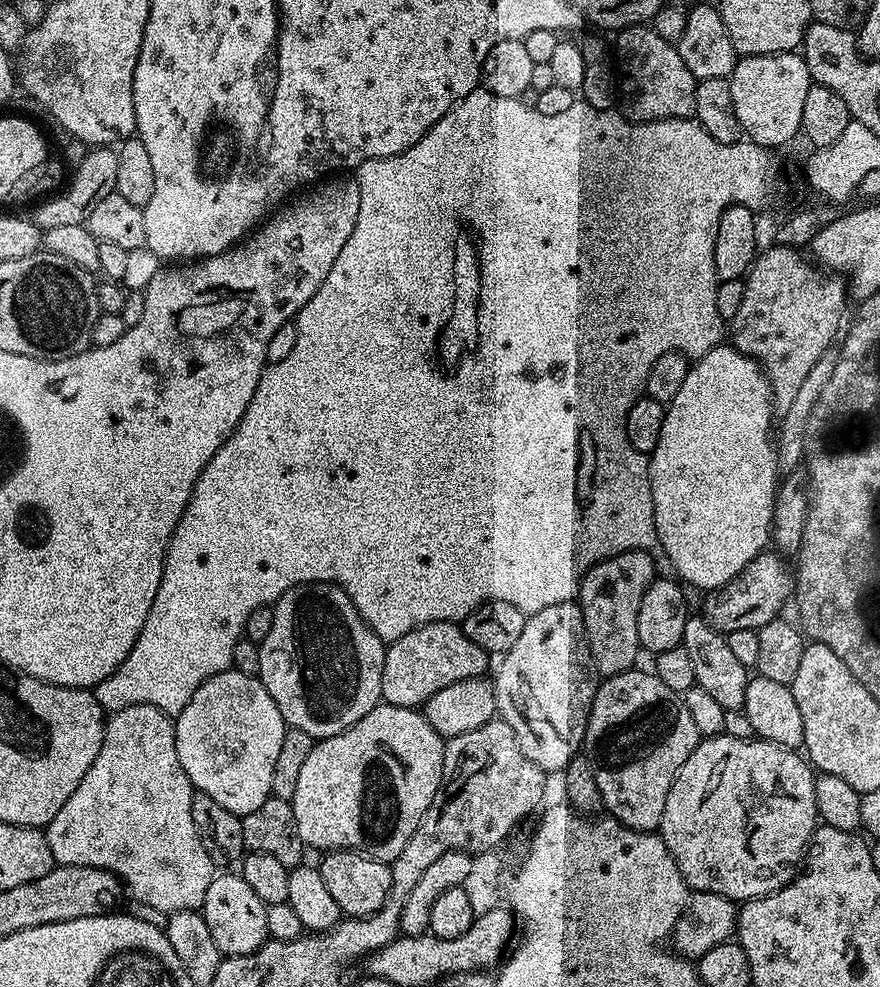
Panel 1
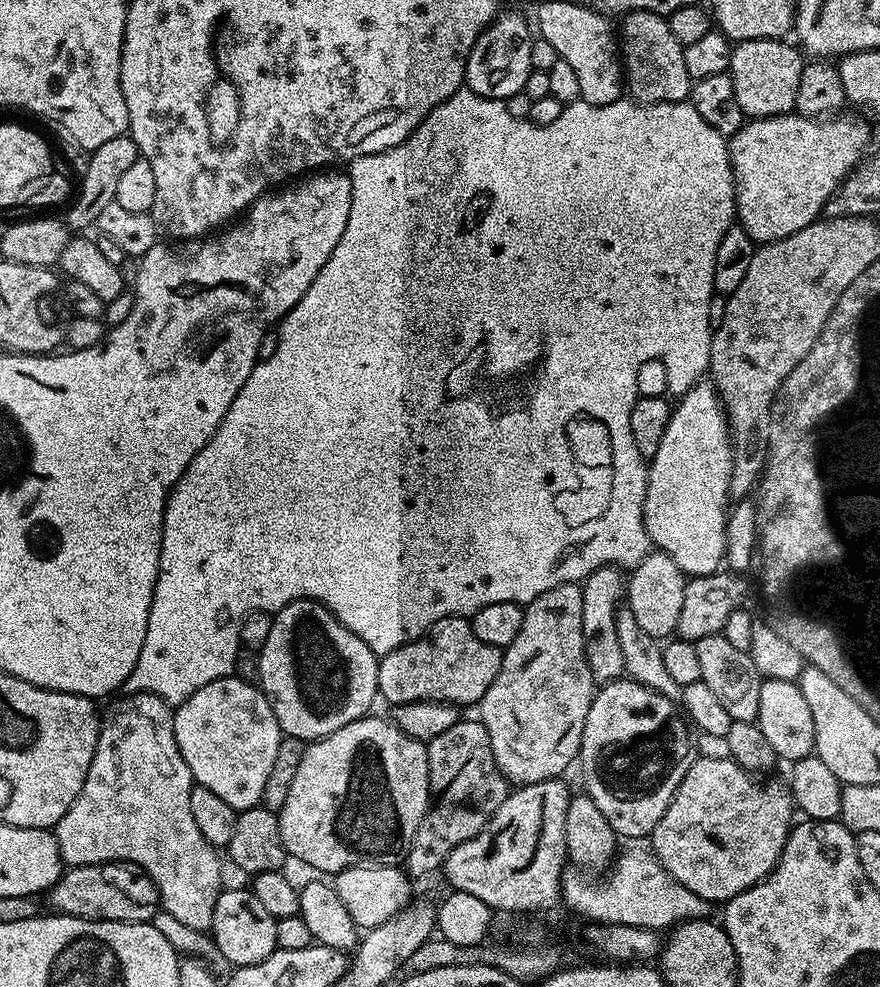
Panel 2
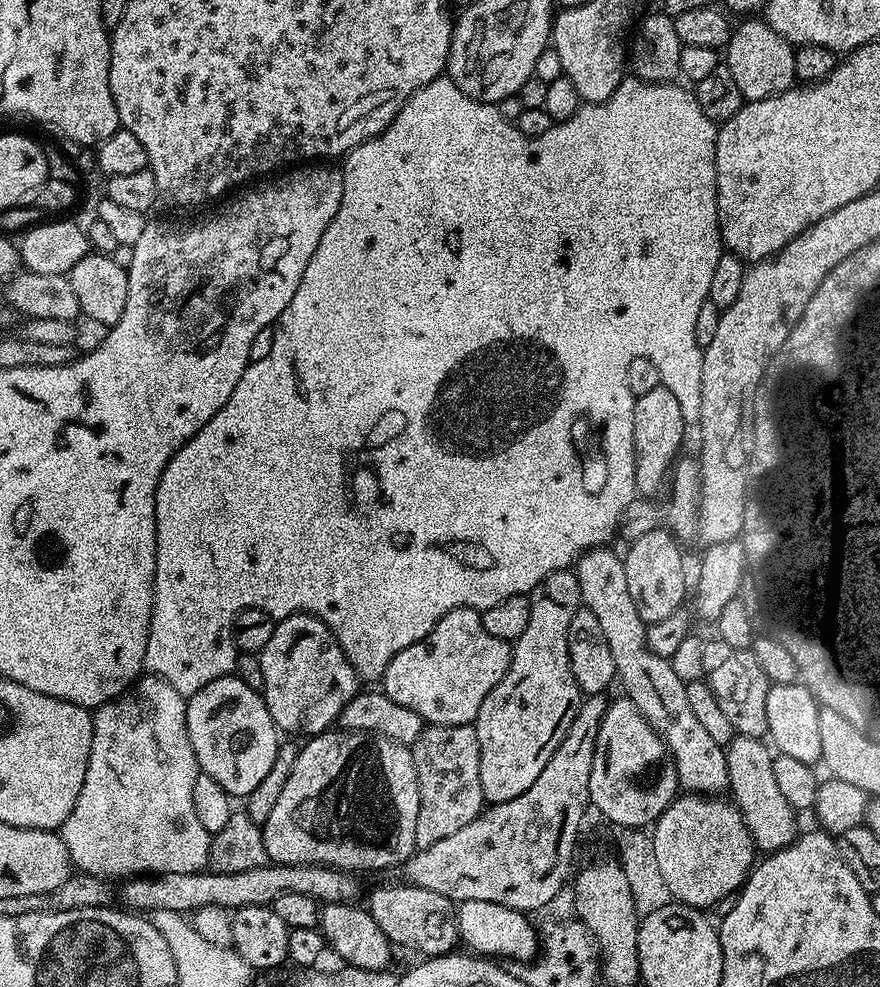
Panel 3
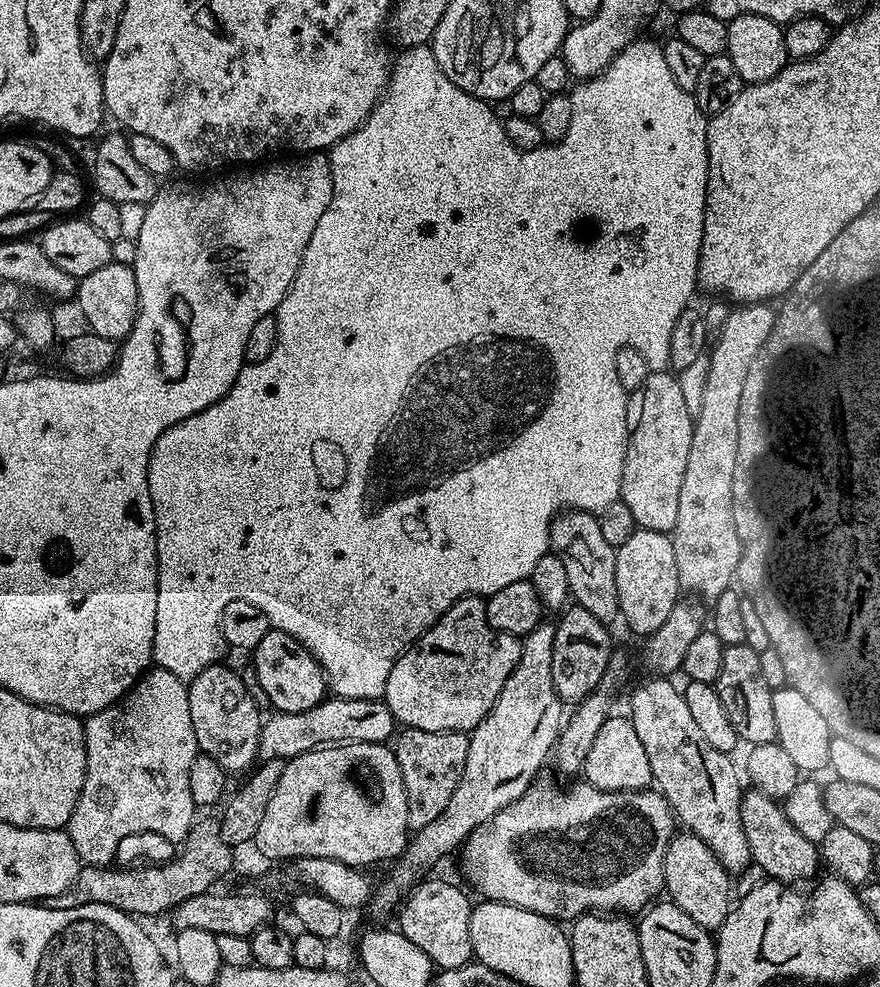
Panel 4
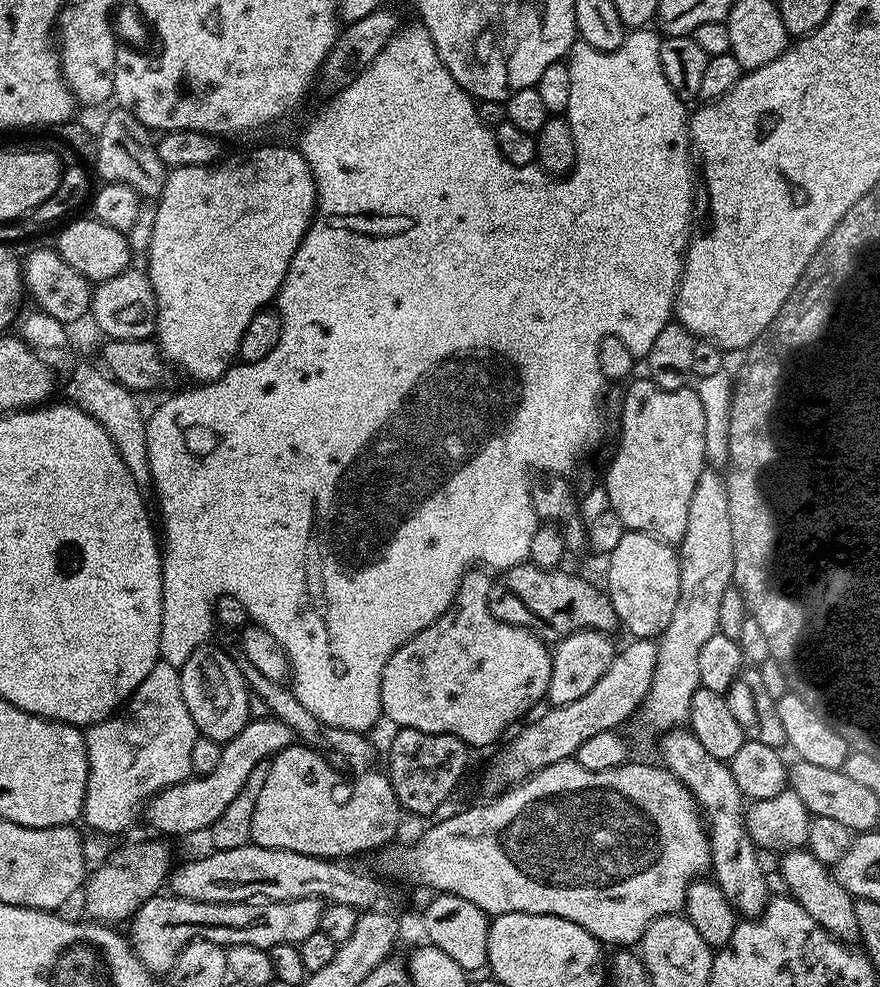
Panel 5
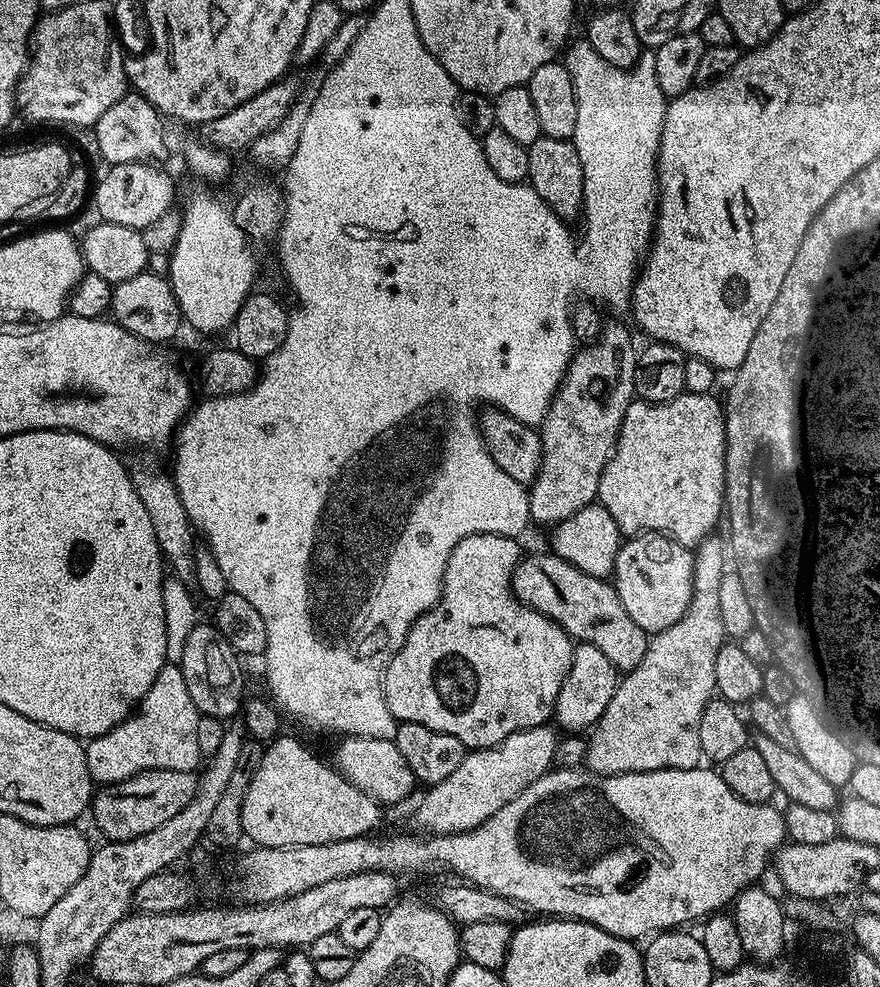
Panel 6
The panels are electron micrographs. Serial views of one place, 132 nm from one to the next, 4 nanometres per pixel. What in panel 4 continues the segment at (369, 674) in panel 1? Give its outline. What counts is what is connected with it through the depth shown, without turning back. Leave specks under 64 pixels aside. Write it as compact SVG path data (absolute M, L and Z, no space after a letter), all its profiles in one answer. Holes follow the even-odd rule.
M271 631L258 642L258 646L250 654L250 667L258 674L258 682L262 682L262 690L266 690L266 698L270 698L272 708L276 712L289 712L298 714L310 710L316 704L329 695L328 679L324 677L324 671L319 662L310 654L310 650L302 642L295 640L290 634L285 632Z

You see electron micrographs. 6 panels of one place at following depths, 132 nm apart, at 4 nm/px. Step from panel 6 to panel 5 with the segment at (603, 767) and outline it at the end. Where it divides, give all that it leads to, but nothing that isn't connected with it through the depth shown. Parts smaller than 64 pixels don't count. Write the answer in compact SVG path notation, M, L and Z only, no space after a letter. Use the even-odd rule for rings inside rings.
M705 470L694 486L694 498L690 498L690 518L686 522L686 534L678 545L680 557L680 593L678 606L674 606L674 618L670 626L658 637L658 662L654 668L654 682L640 708L634 715L634 725L644 736L659 738L665 732L687 725L690 702L699 690L698 654L702 646L720 631L718 609L722 606L722 594L733 587L734 534L730 522L730 502L725 477L712 470Z

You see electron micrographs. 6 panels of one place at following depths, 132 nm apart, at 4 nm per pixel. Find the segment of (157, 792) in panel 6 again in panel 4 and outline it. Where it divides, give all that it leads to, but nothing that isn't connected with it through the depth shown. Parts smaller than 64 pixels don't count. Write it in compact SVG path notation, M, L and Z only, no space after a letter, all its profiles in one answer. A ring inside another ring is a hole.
M332 696L325 698L321 704L316 704L305 712L298 714L276 712L269 720L267 717L260 729L258 756L261 761L287 762L296 756L313 752L316 748L334 744L361 744L362 742L383 744L393 739L397 728L397 722L383 699L367 700L366 698Z

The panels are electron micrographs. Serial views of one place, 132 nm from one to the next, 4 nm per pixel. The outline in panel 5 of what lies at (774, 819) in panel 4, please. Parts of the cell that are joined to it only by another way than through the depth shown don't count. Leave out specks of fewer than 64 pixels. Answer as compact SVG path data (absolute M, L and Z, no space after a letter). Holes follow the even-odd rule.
M792 849L779 860L781 862L778 863L778 869L786 880L788 891L800 903L802 910L806 910L806 914L810 914L814 922L821 924L837 940L843 940L849 946L855 945L860 938L856 900L849 892L842 890L829 865L818 862L814 854L803 849Z

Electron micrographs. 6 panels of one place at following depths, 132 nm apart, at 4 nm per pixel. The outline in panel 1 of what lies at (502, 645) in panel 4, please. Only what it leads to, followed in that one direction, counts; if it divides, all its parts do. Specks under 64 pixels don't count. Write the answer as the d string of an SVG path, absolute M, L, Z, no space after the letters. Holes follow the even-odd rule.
M434 622L433 624L424 624L421 628L416 628L410 634L402 634L402 638L391 641L387 645L384 654L384 665L382 666L382 690L380 695L383 703L393 704L394 706L402 706L403 708L419 709L426 703L431 696L438 694L438 690L442 690L442 686L450 686L454 682L462 682L466 678L474 678L475 676L484 676L487 673L488 660L490 660L489 653L482 650L482 646L474 646L474 642L470 642L470 638L466 638L463 627L456 622Z

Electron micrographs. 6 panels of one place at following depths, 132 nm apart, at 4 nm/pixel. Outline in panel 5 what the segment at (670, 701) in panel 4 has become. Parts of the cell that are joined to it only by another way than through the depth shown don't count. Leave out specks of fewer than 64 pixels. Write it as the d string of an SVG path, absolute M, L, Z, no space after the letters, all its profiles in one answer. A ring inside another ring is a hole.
M687 727L665 732L659 737L658 744L659 763L684 783L702 813L708 845L712 851L711 879L741 917L755 918L762 915L770 899L766 888L766 868L760 865L761 853L744 826L745 805L734 782L734 774L730 774L725 761L714 758L714 754L703 748L702 742L698 742L698 738L694 738Z

